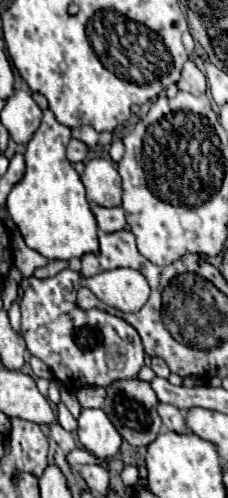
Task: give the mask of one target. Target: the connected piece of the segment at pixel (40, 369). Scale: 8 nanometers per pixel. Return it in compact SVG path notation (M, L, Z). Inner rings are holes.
M31 355L30 366L34 376L37 378L51 379L52 373L50 369L37 357Z

